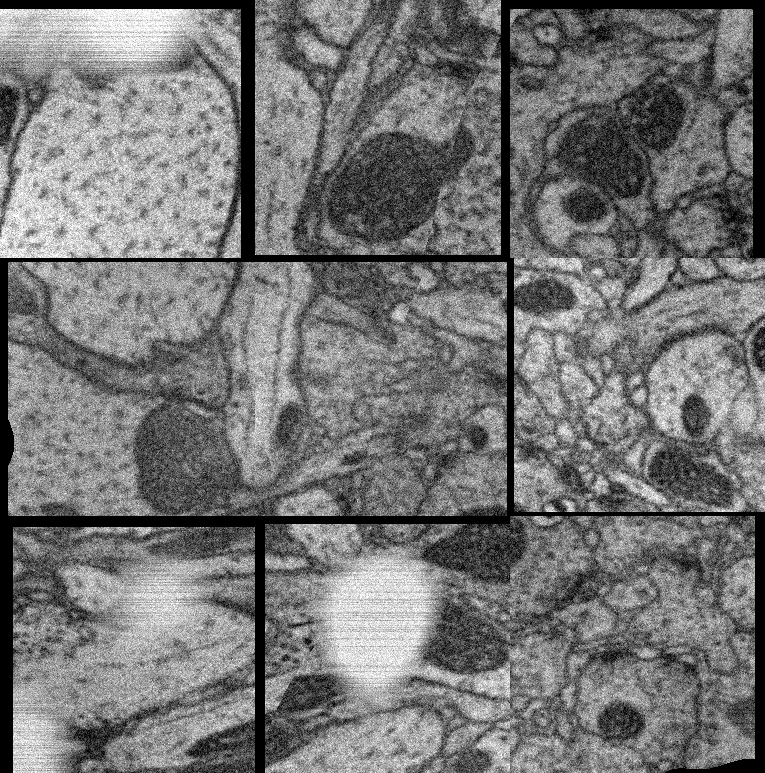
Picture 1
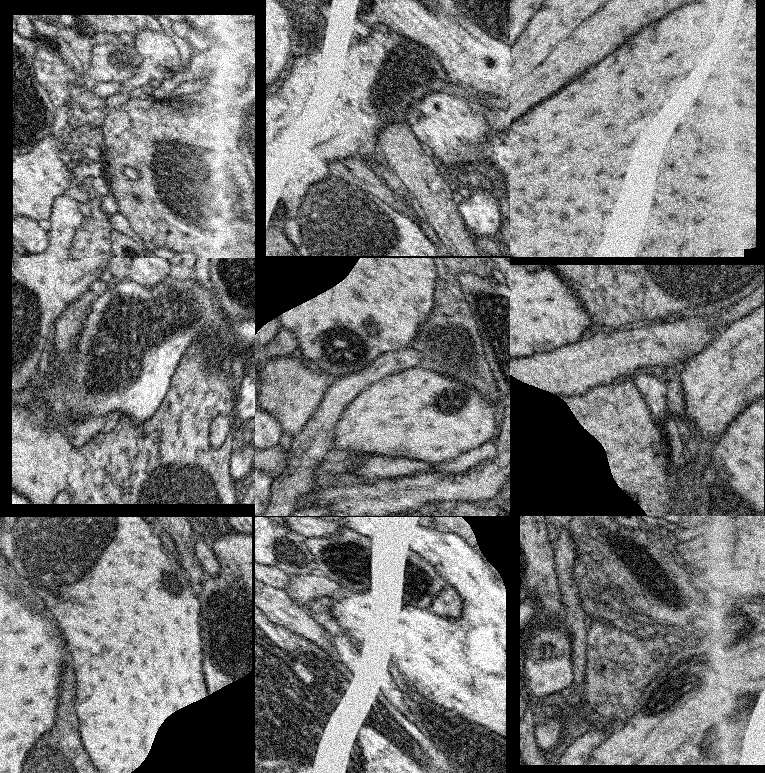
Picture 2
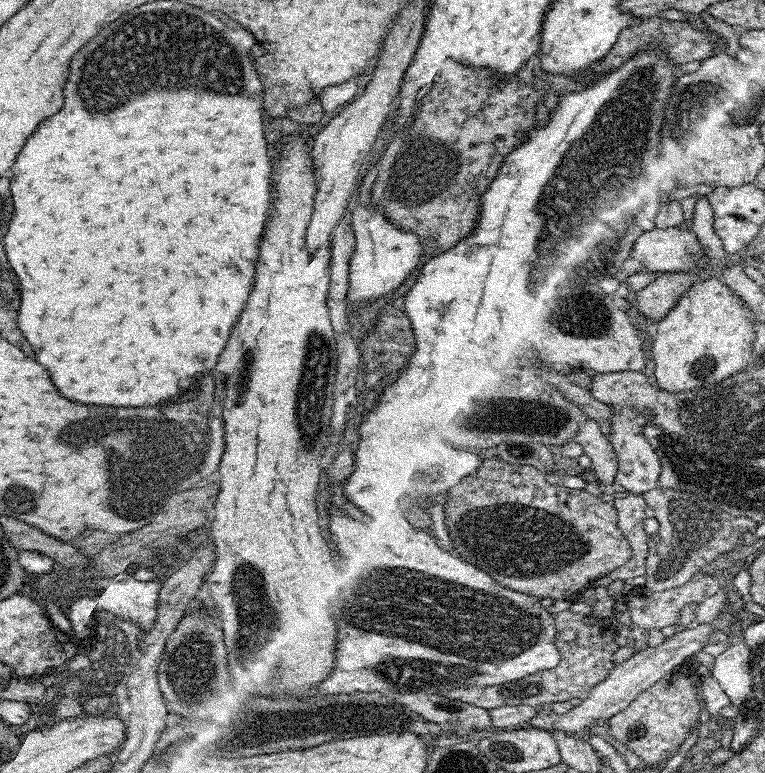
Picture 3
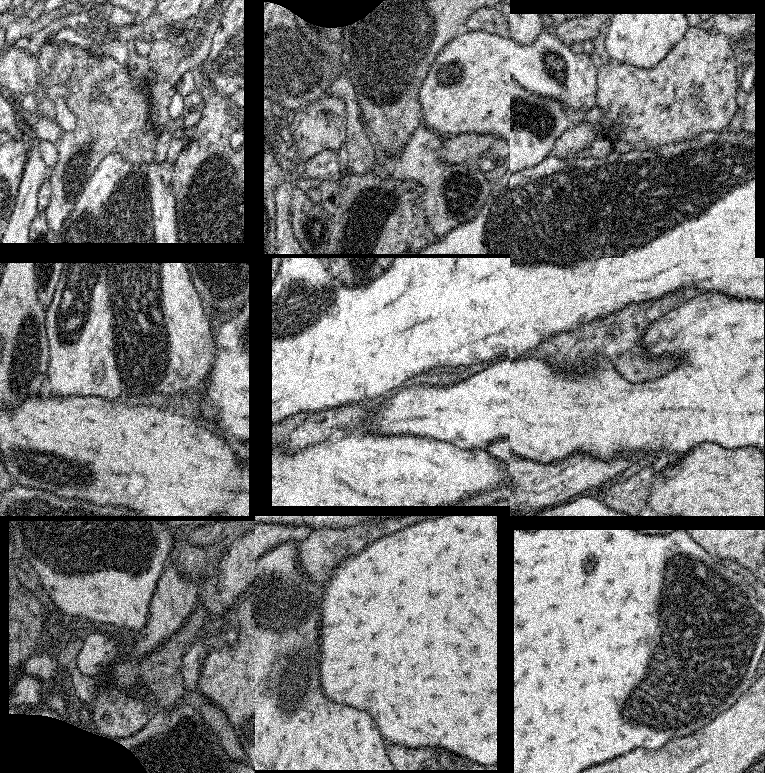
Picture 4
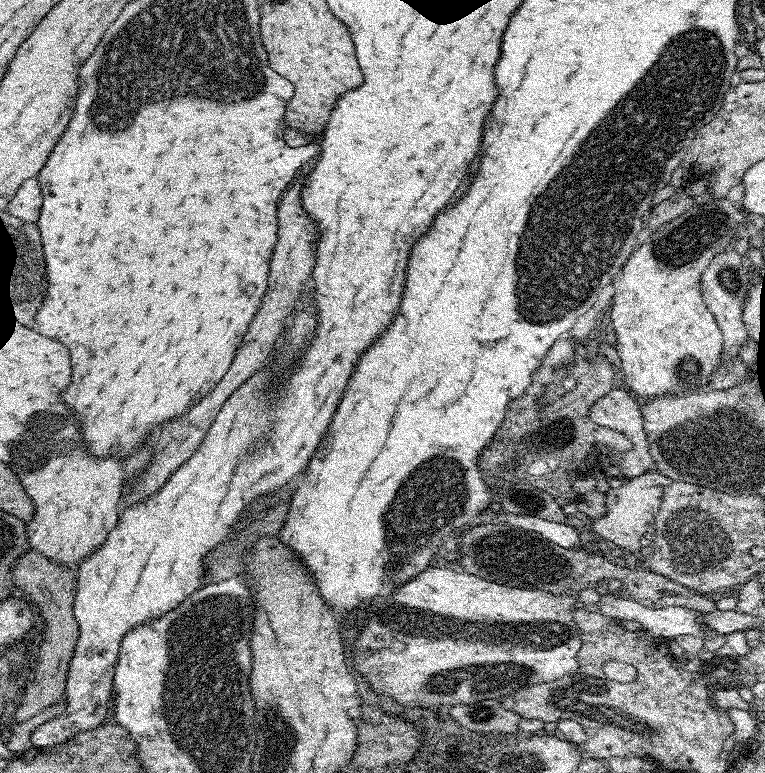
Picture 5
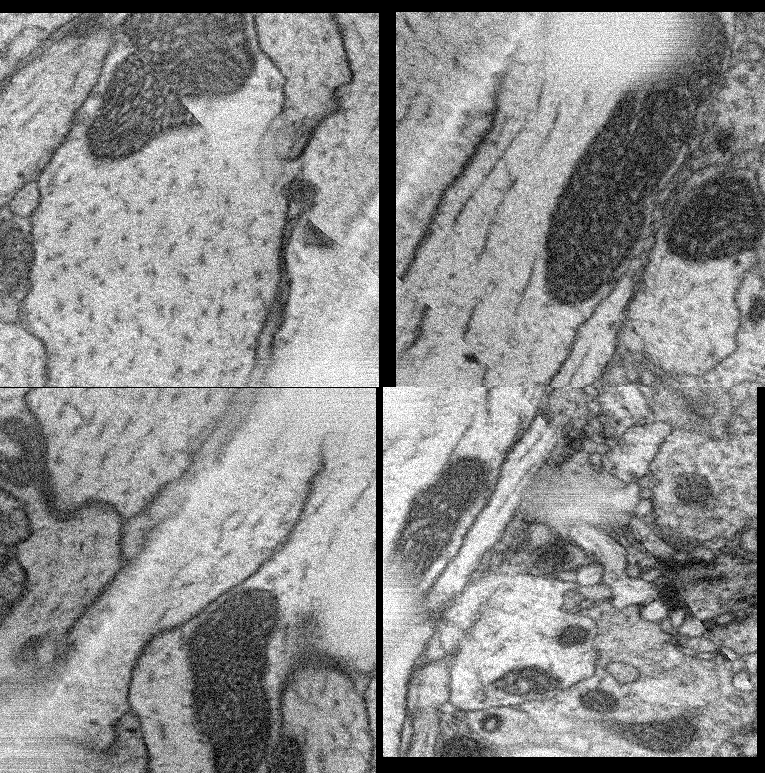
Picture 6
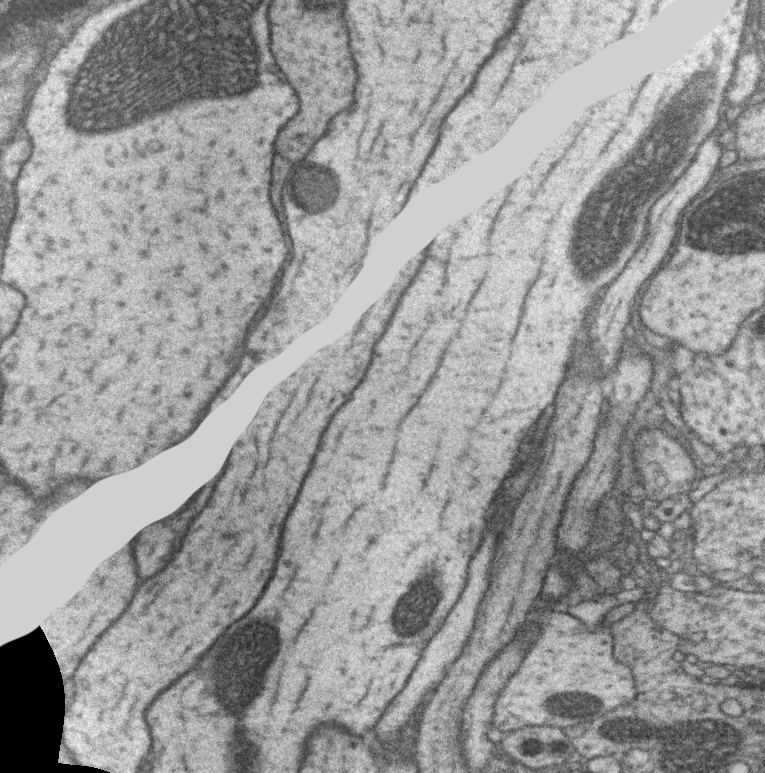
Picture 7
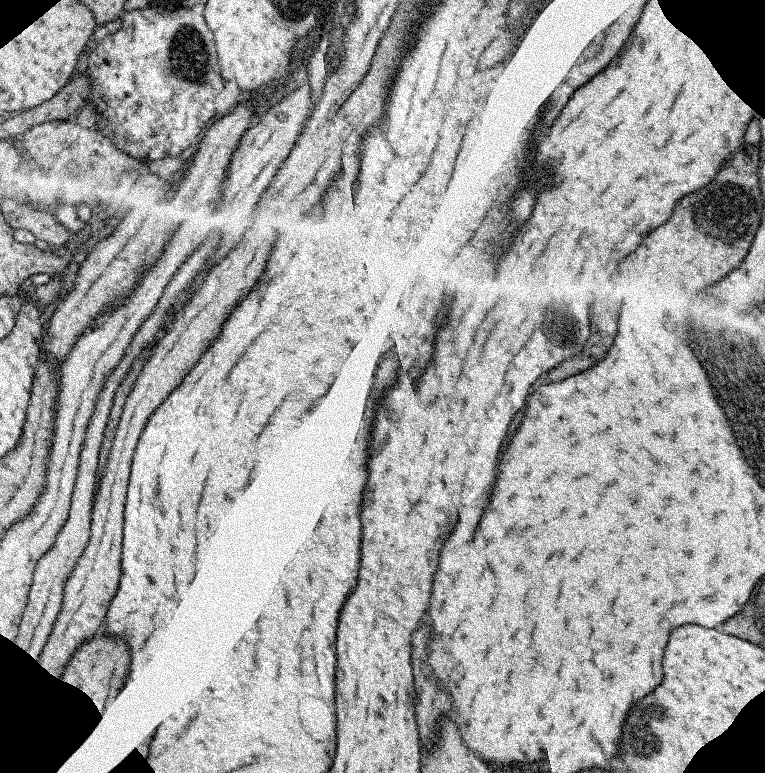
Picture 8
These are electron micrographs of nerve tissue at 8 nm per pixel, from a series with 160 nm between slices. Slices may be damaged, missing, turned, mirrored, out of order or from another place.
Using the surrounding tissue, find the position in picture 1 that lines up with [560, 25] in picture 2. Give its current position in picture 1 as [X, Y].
[289, 280]

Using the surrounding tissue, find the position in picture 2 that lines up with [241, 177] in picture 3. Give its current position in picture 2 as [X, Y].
[511, 135]

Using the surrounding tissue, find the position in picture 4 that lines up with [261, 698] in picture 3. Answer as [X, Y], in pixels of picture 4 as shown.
[26, 479]

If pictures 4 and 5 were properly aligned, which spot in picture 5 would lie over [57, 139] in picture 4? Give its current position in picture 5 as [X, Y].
[571, 714]

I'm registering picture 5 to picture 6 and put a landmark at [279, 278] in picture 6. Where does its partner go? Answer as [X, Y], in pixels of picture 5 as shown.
[283, 220]

